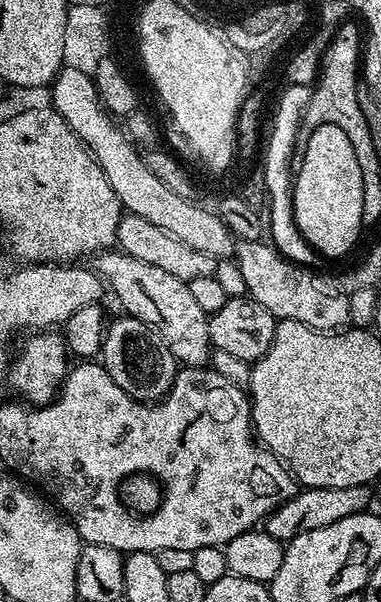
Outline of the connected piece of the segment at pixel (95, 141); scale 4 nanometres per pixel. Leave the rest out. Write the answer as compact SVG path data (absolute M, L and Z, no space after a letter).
M65 66L51 83L53 90L52 109L67 120L67 124L79 136L79 140L88 146L93 159L99 164L103 176L107 176L107 184L115 192L122 207L135 216L143 216L143 220L151 220L155 228L163 228L171 236L183 240L191 248L199 252L207 252L218 260L229 260L235 254L235 237L227 228L220 213L204 210L196 206L196 201L179 196L179 192L171 192L151 168L147 168L144 157L132 138L125 133L120 125L115 123L114 115L110 114L101 104L97 96L97 86L93 82L93 75L81 72L76 68Z

